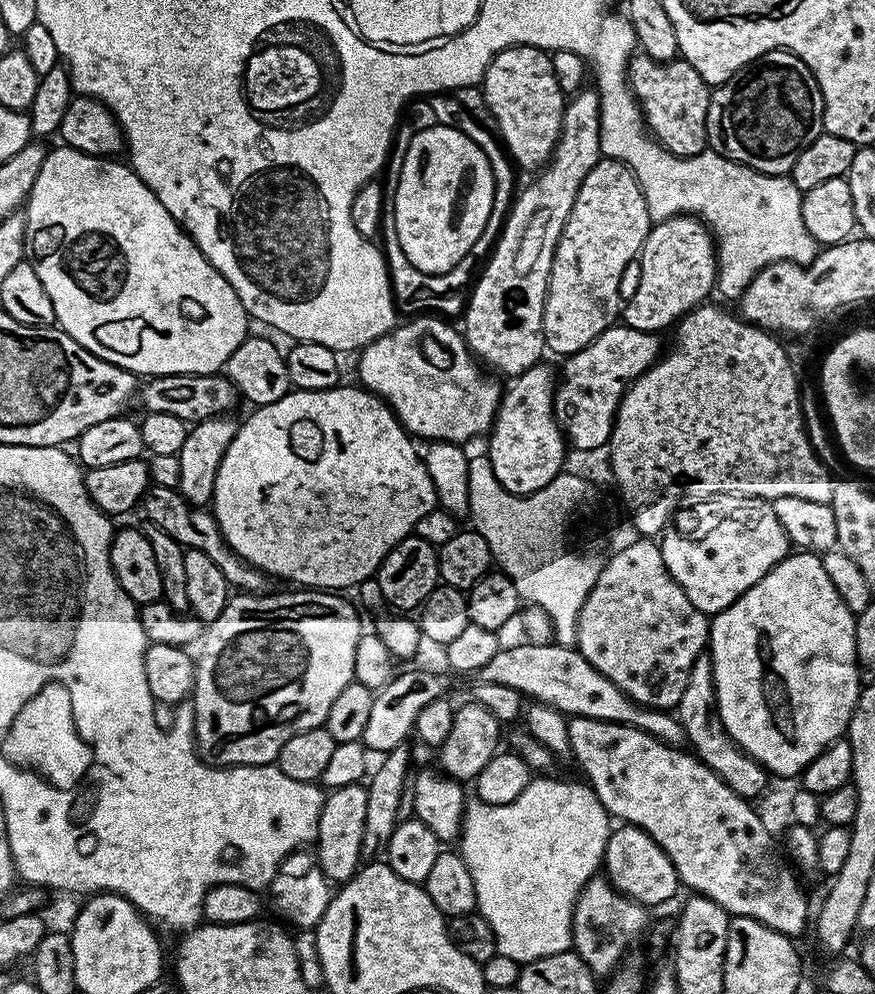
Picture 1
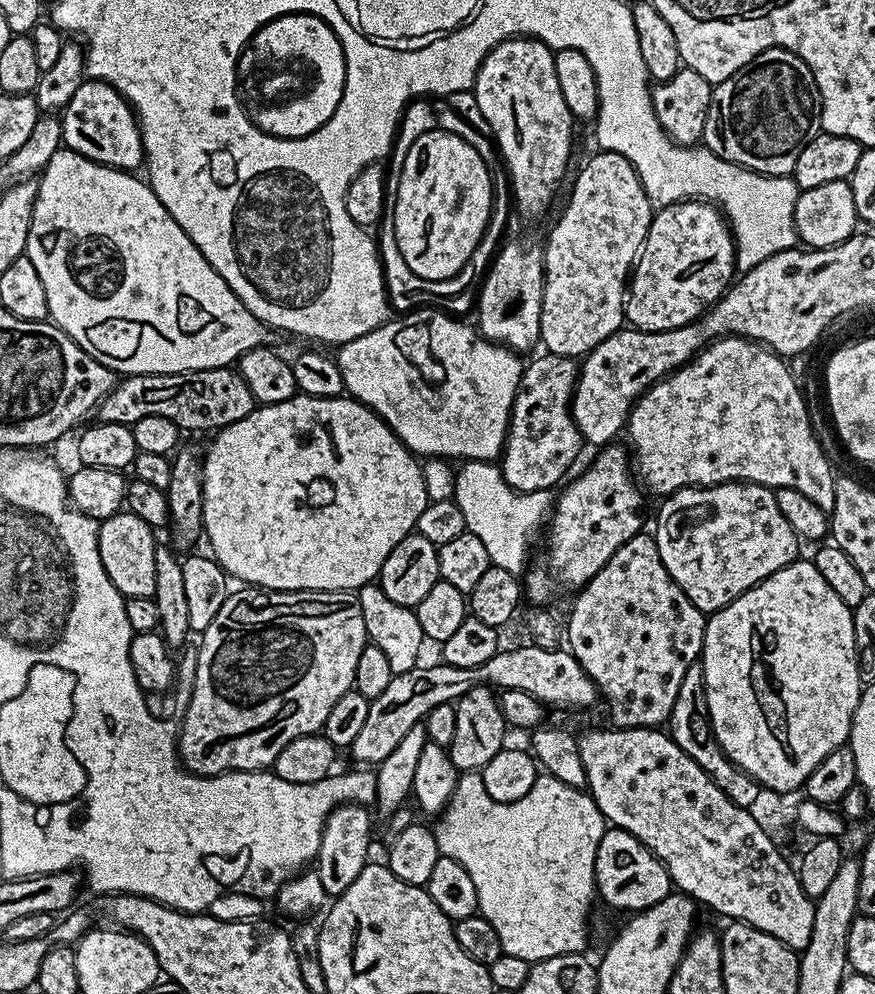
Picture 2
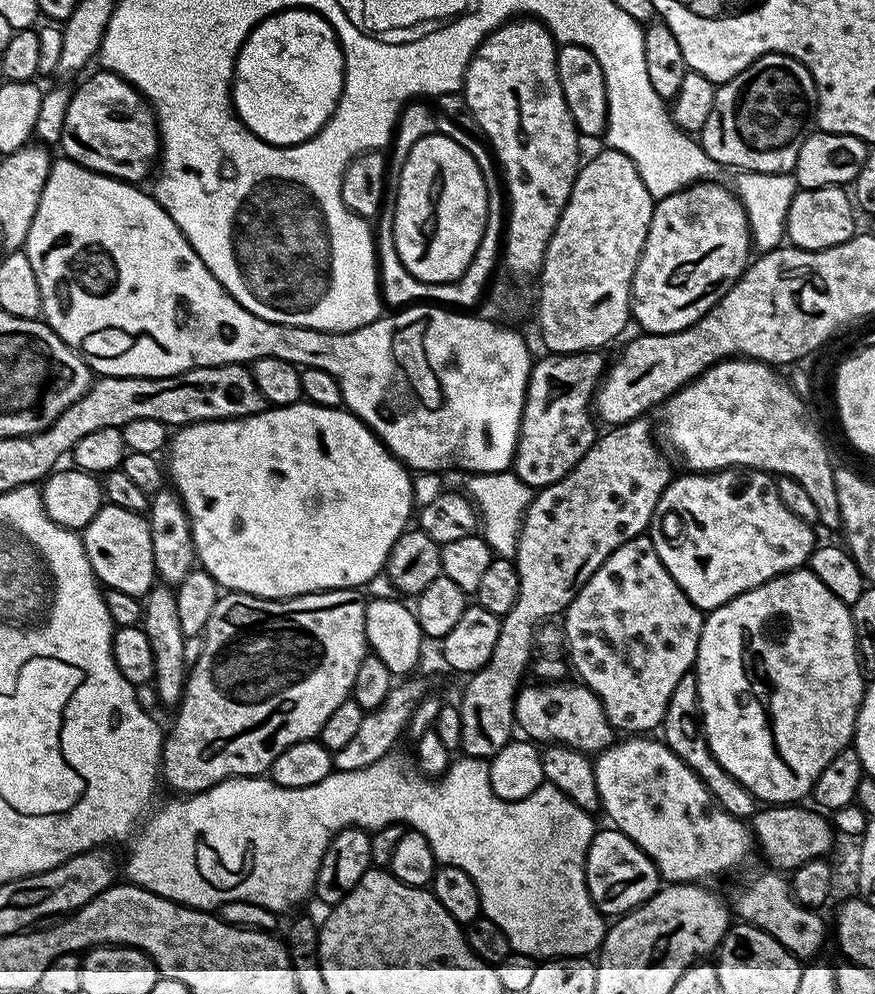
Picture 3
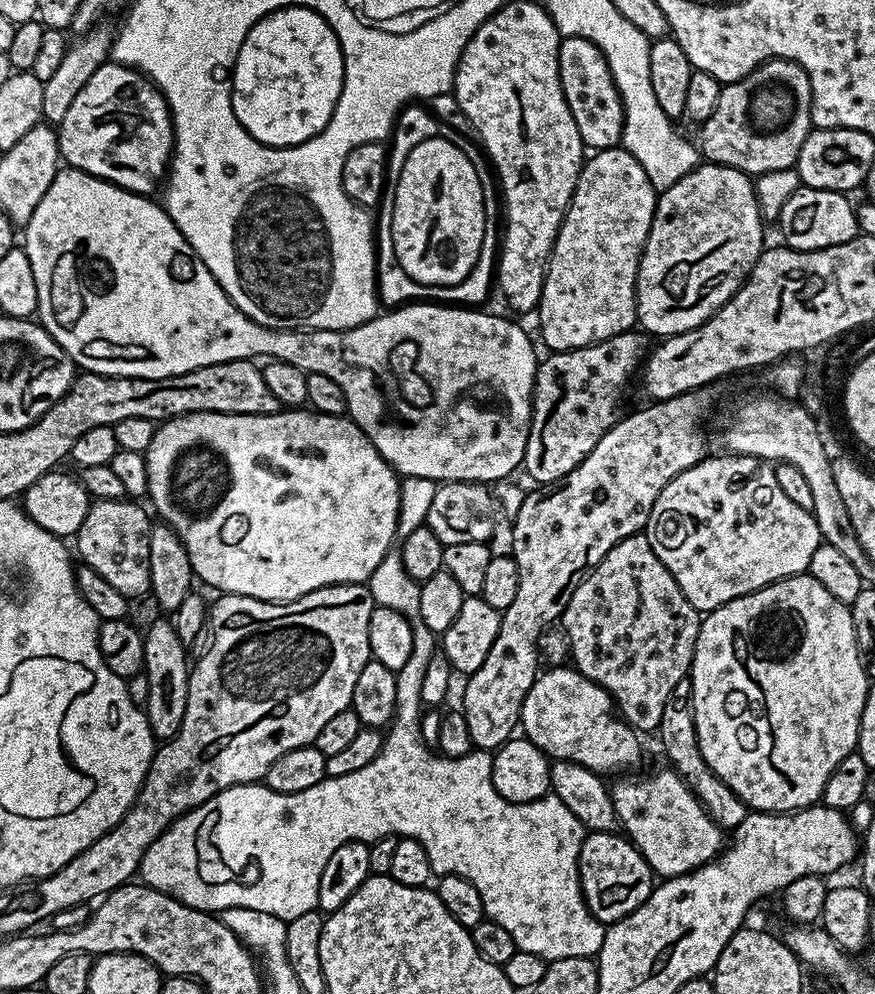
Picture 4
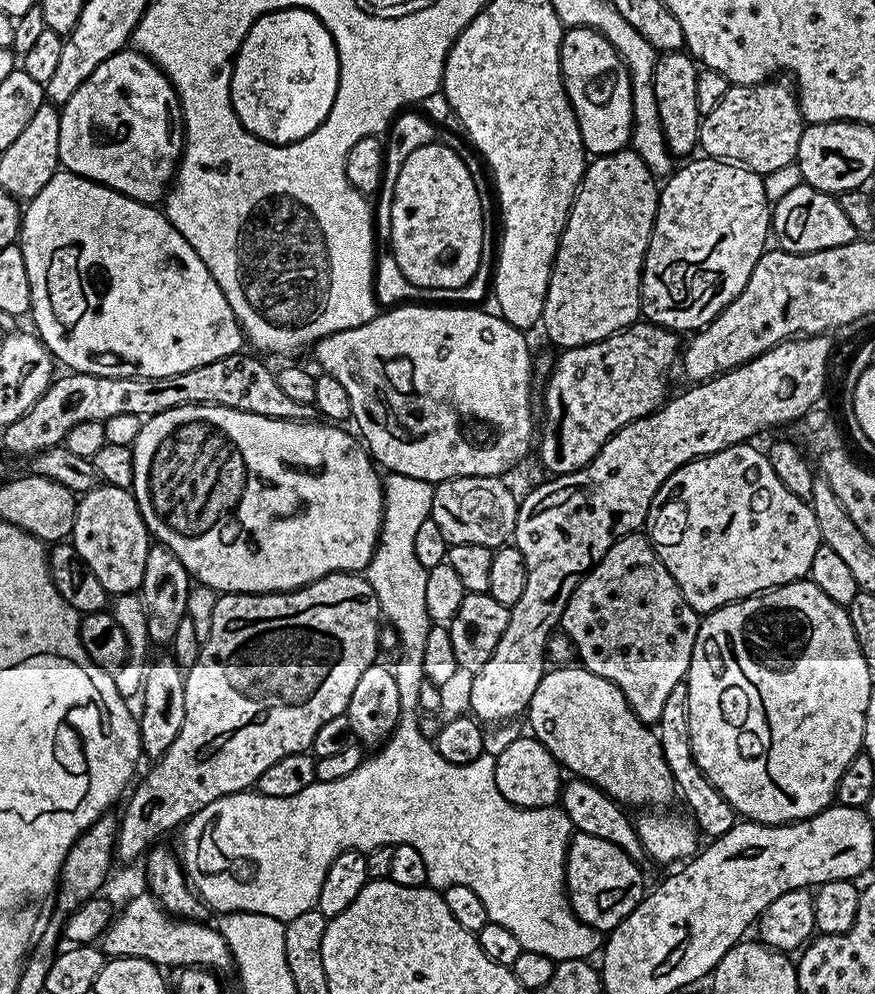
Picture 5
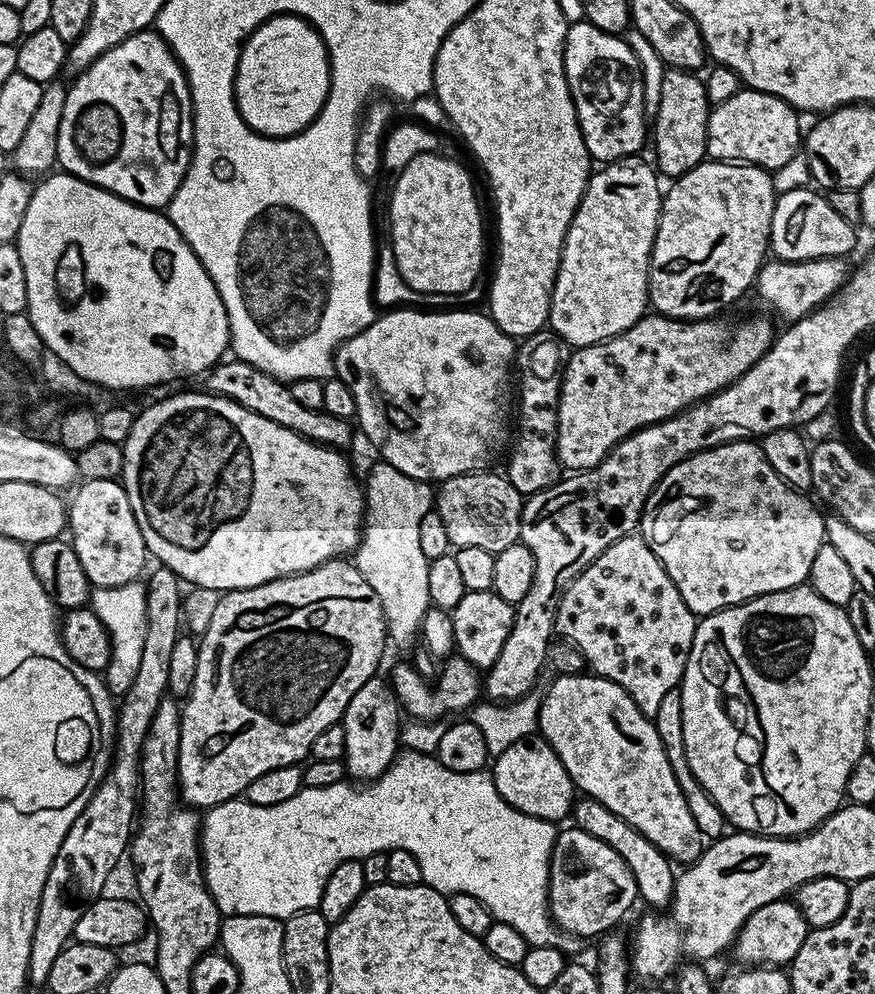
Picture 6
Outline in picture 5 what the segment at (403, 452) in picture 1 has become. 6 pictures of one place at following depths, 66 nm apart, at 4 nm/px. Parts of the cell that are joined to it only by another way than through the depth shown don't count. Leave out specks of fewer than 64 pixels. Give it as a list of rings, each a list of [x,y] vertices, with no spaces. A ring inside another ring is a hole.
[[[213,404],[178,406],[174,410],[162,410],[162,414],[147,417],[141,423],[138,438],[131,447],[134,478],[130,491],[142,514],[142,522],[148,527],[149,537],[157,545],[170,549],[178,562],[182,562],[189,577],[220,594],[293,592],[296,588],[304,588],[323,576],[329,576],[331,572],[363,573],[372,560],[376,541],[380,538],[380,524],[384,521],[382,476],[369,453],[358,443],[357,437],[351,431],[343,432],[340,428],[343,427],[328,422],[275,420],[262,414],[250,414]]]

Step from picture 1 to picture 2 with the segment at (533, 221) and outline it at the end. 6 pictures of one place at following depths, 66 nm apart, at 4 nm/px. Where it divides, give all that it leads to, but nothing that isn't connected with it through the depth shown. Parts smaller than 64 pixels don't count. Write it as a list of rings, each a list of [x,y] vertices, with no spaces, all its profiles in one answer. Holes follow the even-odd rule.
[[[512,240],[494,259],[480,285],[478,309],[480,308],[481,336],[493,344],[503,344],[517,353],[540,344],[540,315],[544,293],[544,250],[538,243],[527,244],[524,240]]]

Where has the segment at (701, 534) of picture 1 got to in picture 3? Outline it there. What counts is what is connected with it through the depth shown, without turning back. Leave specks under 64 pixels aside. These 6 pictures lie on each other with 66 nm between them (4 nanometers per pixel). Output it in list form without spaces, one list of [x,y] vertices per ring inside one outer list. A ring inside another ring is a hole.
[[[723,468],[721,472],[693,472],[677,475],[662,494],[652,515],[650,535],[662,566],[690,598],[695,608],[711,610],[730,602],[743,592],[762,586],[784,572],[805,567],[812,555],[813,525],[790,514],[776,489],[775,479],[754,468]]]

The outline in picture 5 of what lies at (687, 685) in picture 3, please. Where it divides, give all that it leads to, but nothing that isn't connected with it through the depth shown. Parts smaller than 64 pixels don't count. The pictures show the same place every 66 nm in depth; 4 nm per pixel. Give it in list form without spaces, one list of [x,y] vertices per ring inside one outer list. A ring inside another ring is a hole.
[[[687,683],[674,686],[674,690],[666,697],[666,702],[662,705],[662,718],[654,725],[656,737],[660,740],[662,754],[666,758],[666,766],[670,766],[670,774],[676,783],[676,790],[679,799],[684,799],[684,804],[689,808],[691,819],[697,829],[704,832],[708,838],[715,838],[726,834],[738,822],[738,813],[722,798],[722,794],[702,774],[698,762],[692,753],[690,738],[688,737],[688,686]]]

